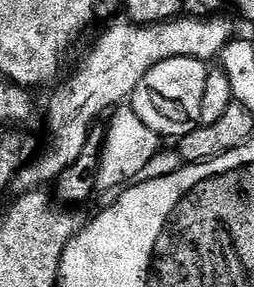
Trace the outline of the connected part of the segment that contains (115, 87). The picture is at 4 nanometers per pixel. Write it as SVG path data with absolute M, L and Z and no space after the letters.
M179 16L171 18L168 22L157 22L155 26L136 26L129 21L122 20L119 26L108 27L102 39L91 48L90 55L83 60L82 67L51 96L50 111L46 114L46 122L50 125L50 139L46 142L46 151L39 158L37 155L33 161L23 166L16 179L17 189L29 192L49 187L49 182L50 185L57 183L58 177L72 164L76 164L76 160L80 160L80 152L84 152L84 144L88 140L91 130L95 129L97 122L94 121L102 113L105 115L111 108L125 103L133 95L140 80L144 80L144 76L152 68L156 68L156 64L173 58L195 58L204 63L209 63L210 58L217 59L223 48L235 37L229 20L222 17L188 18Z

